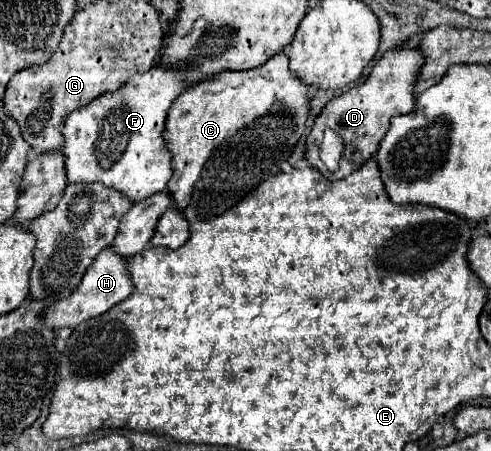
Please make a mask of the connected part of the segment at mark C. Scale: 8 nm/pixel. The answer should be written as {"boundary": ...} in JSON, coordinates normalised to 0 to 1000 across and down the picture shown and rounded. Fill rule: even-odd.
{"boundary":[[[564,118],[532,149],[507,157],[458,157],[426,180],[385,193],[352,224],[336,268],[336,317],[352,348],[352,388],[340,406],[340,428],[385,494],[454,477],[532,401],[572,384],[568,366],[589,353],[601,317],[621,290],[629,215],[637,206],[642,193],[625,193],[589,157],[585,122]]]}

